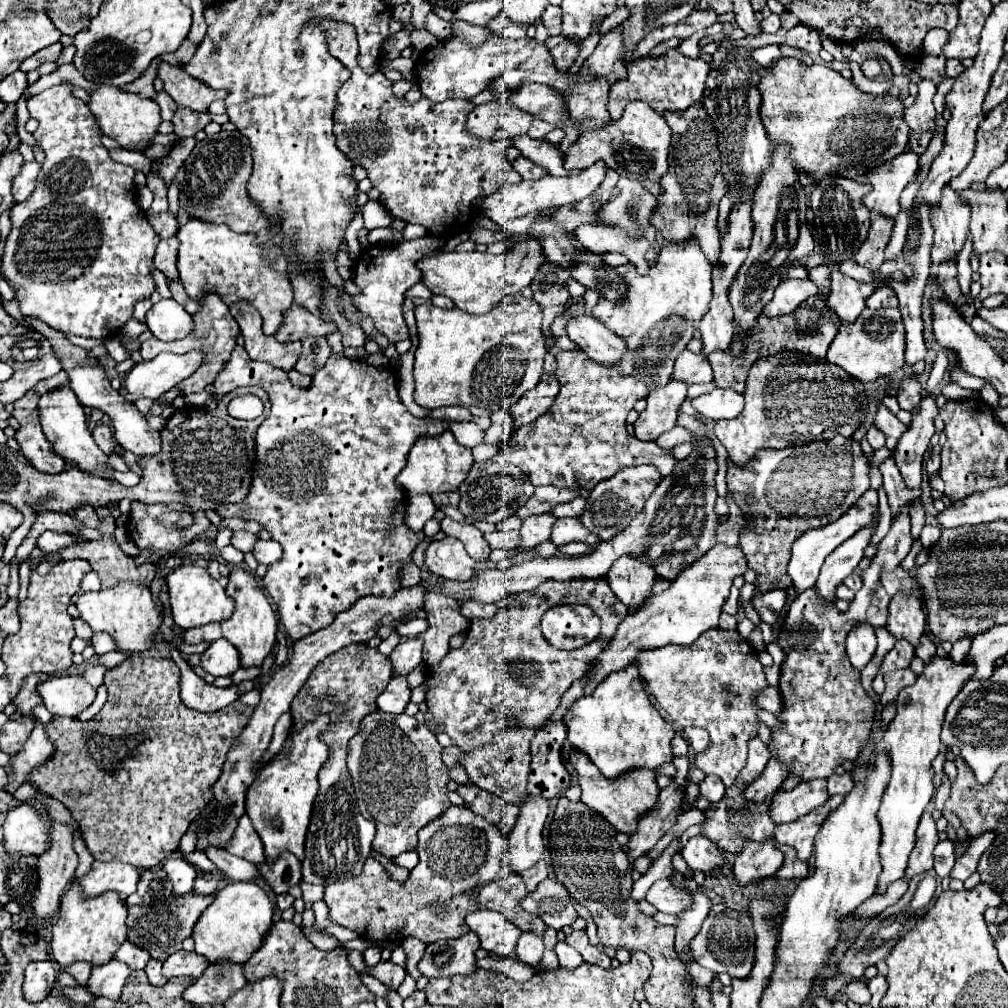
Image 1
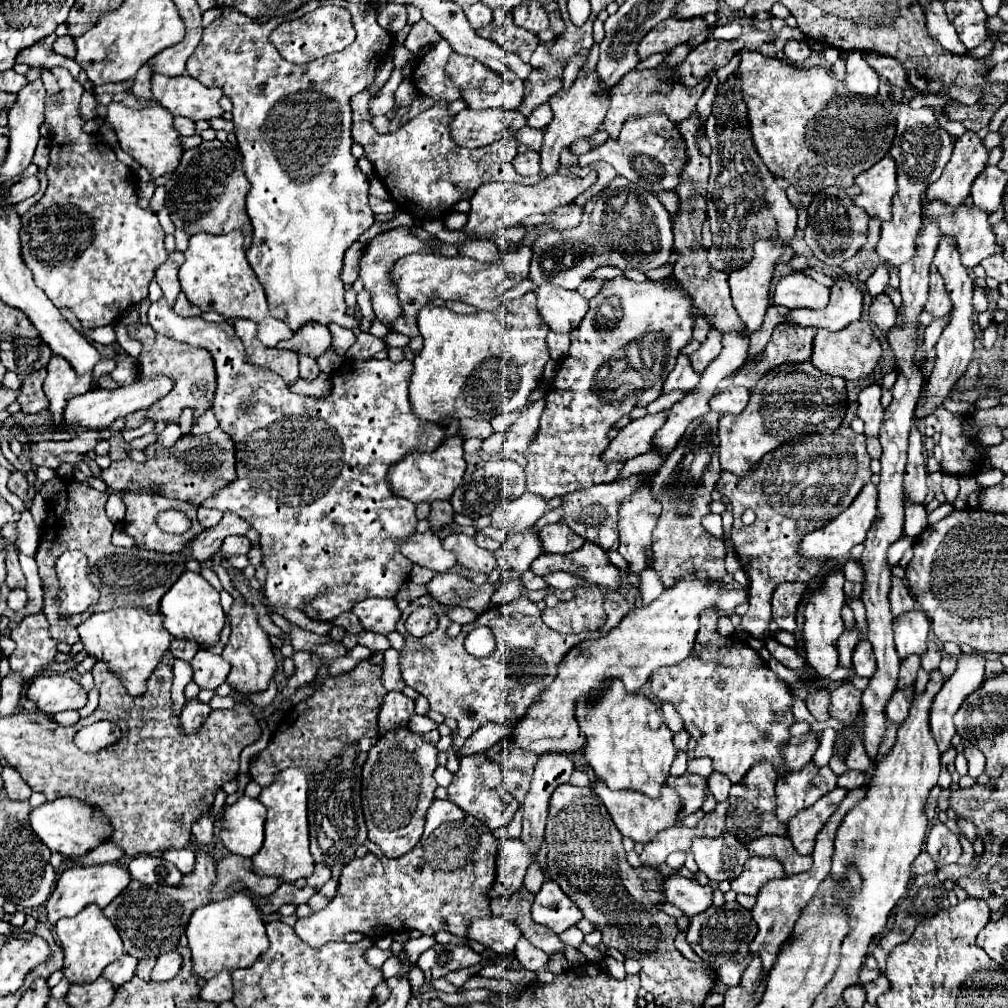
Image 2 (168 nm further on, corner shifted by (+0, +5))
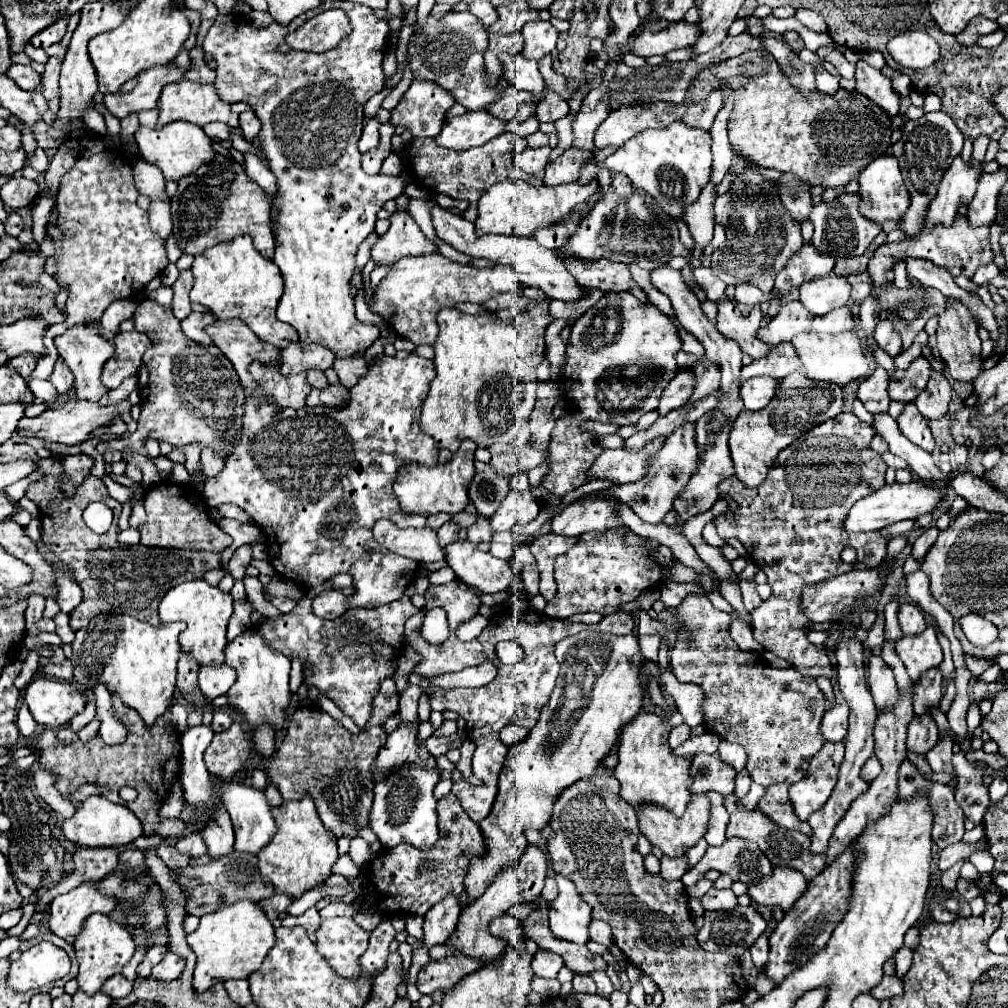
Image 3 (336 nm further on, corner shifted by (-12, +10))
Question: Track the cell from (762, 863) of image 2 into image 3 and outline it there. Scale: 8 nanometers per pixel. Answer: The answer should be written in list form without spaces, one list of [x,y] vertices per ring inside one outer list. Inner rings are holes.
[[[775,868],[771,878],[749,886],[749,896],[769,910],[781,908],[783,912],[789,912],[805,894],[805,888],[807,880],[801,872],[795,872],[791,868]]]

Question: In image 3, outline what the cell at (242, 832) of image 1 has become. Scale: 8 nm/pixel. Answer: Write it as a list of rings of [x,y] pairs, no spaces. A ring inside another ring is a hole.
[[[215,780],[213,784],[217,784],[217,790],[221,794],[221,800],[227,808],[227,812],[231,814],[233,820],[233,830],[235,830],[235,850],[239,852],[251,852],[257,854],[261,848],[265,848],[273,834],[275,834],[275,820],[271,816],[269,804],[265,800],[265,794],[253,786],[235,782],[235,780]]]

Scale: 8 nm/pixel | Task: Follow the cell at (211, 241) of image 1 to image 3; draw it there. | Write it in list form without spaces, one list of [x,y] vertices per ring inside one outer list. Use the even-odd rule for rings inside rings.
[[[237,236],[229,244],[217,244],[205,254],[193,260],[191,268],[195,276],[195,286],[191,290],[191,302],[203,304],[217,320],[239,318],[245,322],[263,342],[269,342],[277,348],[287,348],[291,342],[297,342],[299,336],[293,326],[283,324],[275,316],[275,308],[281,300],[283,280],[277,264],[265,260],[255,248],[249,236]]]

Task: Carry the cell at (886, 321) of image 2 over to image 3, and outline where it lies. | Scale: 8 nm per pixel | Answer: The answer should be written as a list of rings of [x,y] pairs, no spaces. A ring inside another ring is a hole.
[[[881,320],[873,332],[879,348],[883,352],[887,352],[889,356],[897,356],[901,352],[901,336],[899,332],[893,330],[893,322],[891,320]]]

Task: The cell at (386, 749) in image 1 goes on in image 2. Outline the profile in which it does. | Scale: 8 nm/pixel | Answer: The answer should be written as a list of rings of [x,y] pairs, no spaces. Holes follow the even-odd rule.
[[[397,725],[397,729],[389,729],[389,733],[377,737],[377,743],[371,747],[367,755],[367,761],[363,765],[363,813],[367,821],[369,841],[379,845],[387,857],[397,859],[409,853],[423,835],[425,813],[429,805],[435,801],[437,783],[433,779],[433,771],[439,767],[437,755],[437,747],[425,741],[425,735],[413,731],[409,725]]]

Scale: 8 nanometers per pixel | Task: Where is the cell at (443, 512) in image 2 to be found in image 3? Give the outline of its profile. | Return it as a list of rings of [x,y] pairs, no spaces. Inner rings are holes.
[[[453,522],[443,524],[443,526],[437,530],[437,540],[439,540],[441,548],[445,548],[445,546],[451,544],[453,540],[457,540],[457,534],[459,534],[459,526],[457,526],[457,524],[453,524]]]

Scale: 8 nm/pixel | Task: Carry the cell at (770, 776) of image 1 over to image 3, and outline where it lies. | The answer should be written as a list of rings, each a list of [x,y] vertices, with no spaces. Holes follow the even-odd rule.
[[[841,704],[825,712],[821,722],[821,734],[827,742],[843,742],[847,736],[847,718],[849,718],[849,706]]]

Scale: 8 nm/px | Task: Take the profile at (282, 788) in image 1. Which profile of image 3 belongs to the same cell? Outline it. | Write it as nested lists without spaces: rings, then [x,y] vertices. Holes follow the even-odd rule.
[[[303,796],[301,800],[285,800],[281,806],[271,808],[277,832],[273,840],[263,848],[259,858],[259,872],[261,878],[271,882],[275,892],[287,894],[293,900],[301,898],[303,892],[323,884],[331,876],[331,868],[337,862],[337,838],[321,824],[315,804],[309,796]]]

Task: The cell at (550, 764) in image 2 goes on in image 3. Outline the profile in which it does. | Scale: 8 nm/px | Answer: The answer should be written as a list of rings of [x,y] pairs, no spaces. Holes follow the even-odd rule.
[[[531,844],[517,866],[517,878],[521,882],[521,900],[519,900],[521,904],[533,902],[541,894],[545,876],[547,876],[547,854]]]

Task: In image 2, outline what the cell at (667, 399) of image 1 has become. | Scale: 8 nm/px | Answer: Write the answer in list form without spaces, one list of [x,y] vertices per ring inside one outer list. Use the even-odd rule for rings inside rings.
[[[659,411],[653,415],[649,413],[645,417],[631,419],[631,423],[627,427],[623,427],[619,431],[619,435],[611,441],[611,445],[603,453],[603,457],[613,461],[613,459],[631,459],[635,455],[647,453],[651,449],[653,435],[665,423],[665,417],[667,417],[667,411]]]

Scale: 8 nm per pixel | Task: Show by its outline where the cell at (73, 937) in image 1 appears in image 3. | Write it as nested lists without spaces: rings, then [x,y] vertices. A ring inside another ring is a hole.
[[[91,914],[85,920],[85,926],[75,940],[75,952],[79,960],[79,974],[77,974],[79,988],[87,994],[95,994],[109,976],[119,974],[121,968],[131,960],[135,952],[135,944],[131,940],[131,934],[125,932],[121,924],[115,924],[105,914]]]

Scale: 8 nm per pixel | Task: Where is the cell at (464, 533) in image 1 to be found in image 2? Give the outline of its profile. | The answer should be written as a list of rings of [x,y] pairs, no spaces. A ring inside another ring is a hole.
[[[451,533],[443,539],[443,547],[449,551],[455,551],[457,561],[461,565],[465,565],[467,569],[473,571],[485,571],[491,573],[497,567],[497,561],[493,557],[493,553],[489,553],[487,549],[481,549],[473,537],[463,535],[463,533]]]

